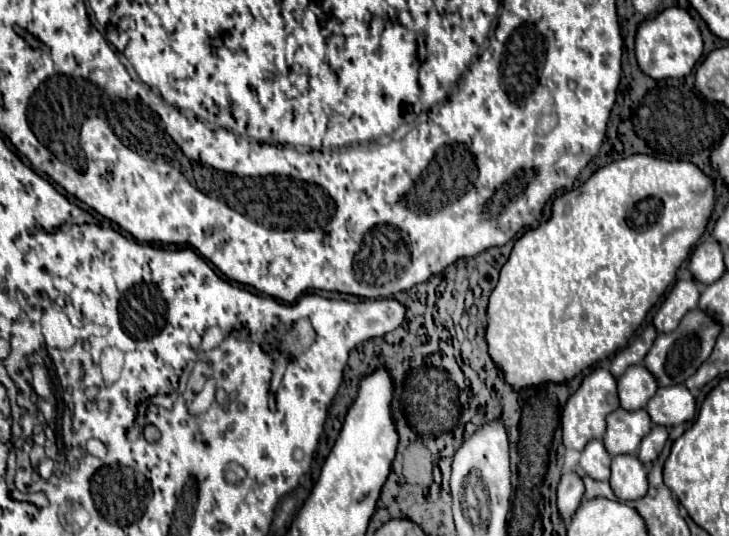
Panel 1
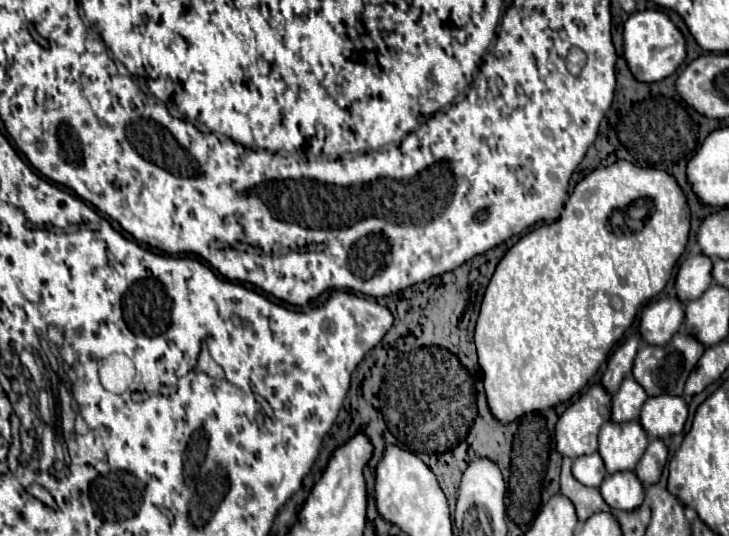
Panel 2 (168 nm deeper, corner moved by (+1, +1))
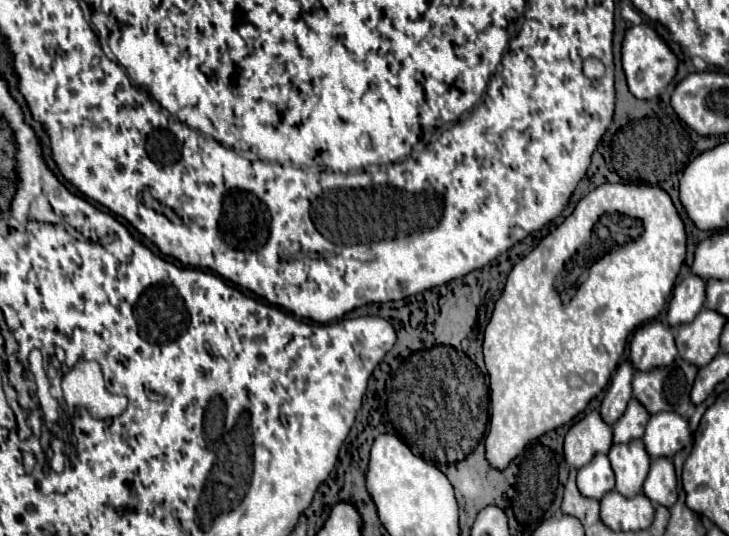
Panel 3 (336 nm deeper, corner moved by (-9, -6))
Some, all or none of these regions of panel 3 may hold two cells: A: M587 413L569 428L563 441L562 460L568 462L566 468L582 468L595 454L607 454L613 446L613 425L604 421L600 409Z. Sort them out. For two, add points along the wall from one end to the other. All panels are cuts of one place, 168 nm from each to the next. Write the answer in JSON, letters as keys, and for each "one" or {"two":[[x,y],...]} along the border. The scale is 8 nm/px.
{"A":"one"}

